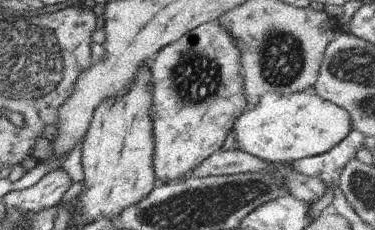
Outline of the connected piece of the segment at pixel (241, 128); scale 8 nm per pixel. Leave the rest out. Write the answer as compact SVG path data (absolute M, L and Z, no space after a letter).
M311 88L287 95L262 94L262 98L255 105L242 111L242 114L234 120L231 128L236 148L246 152L249 158L259 158L264 163L294 162L294 160L304 157L324 154L342 142L350 134L350 130L352 128L348 112L344 108L328 102L328 100L322 100Z

